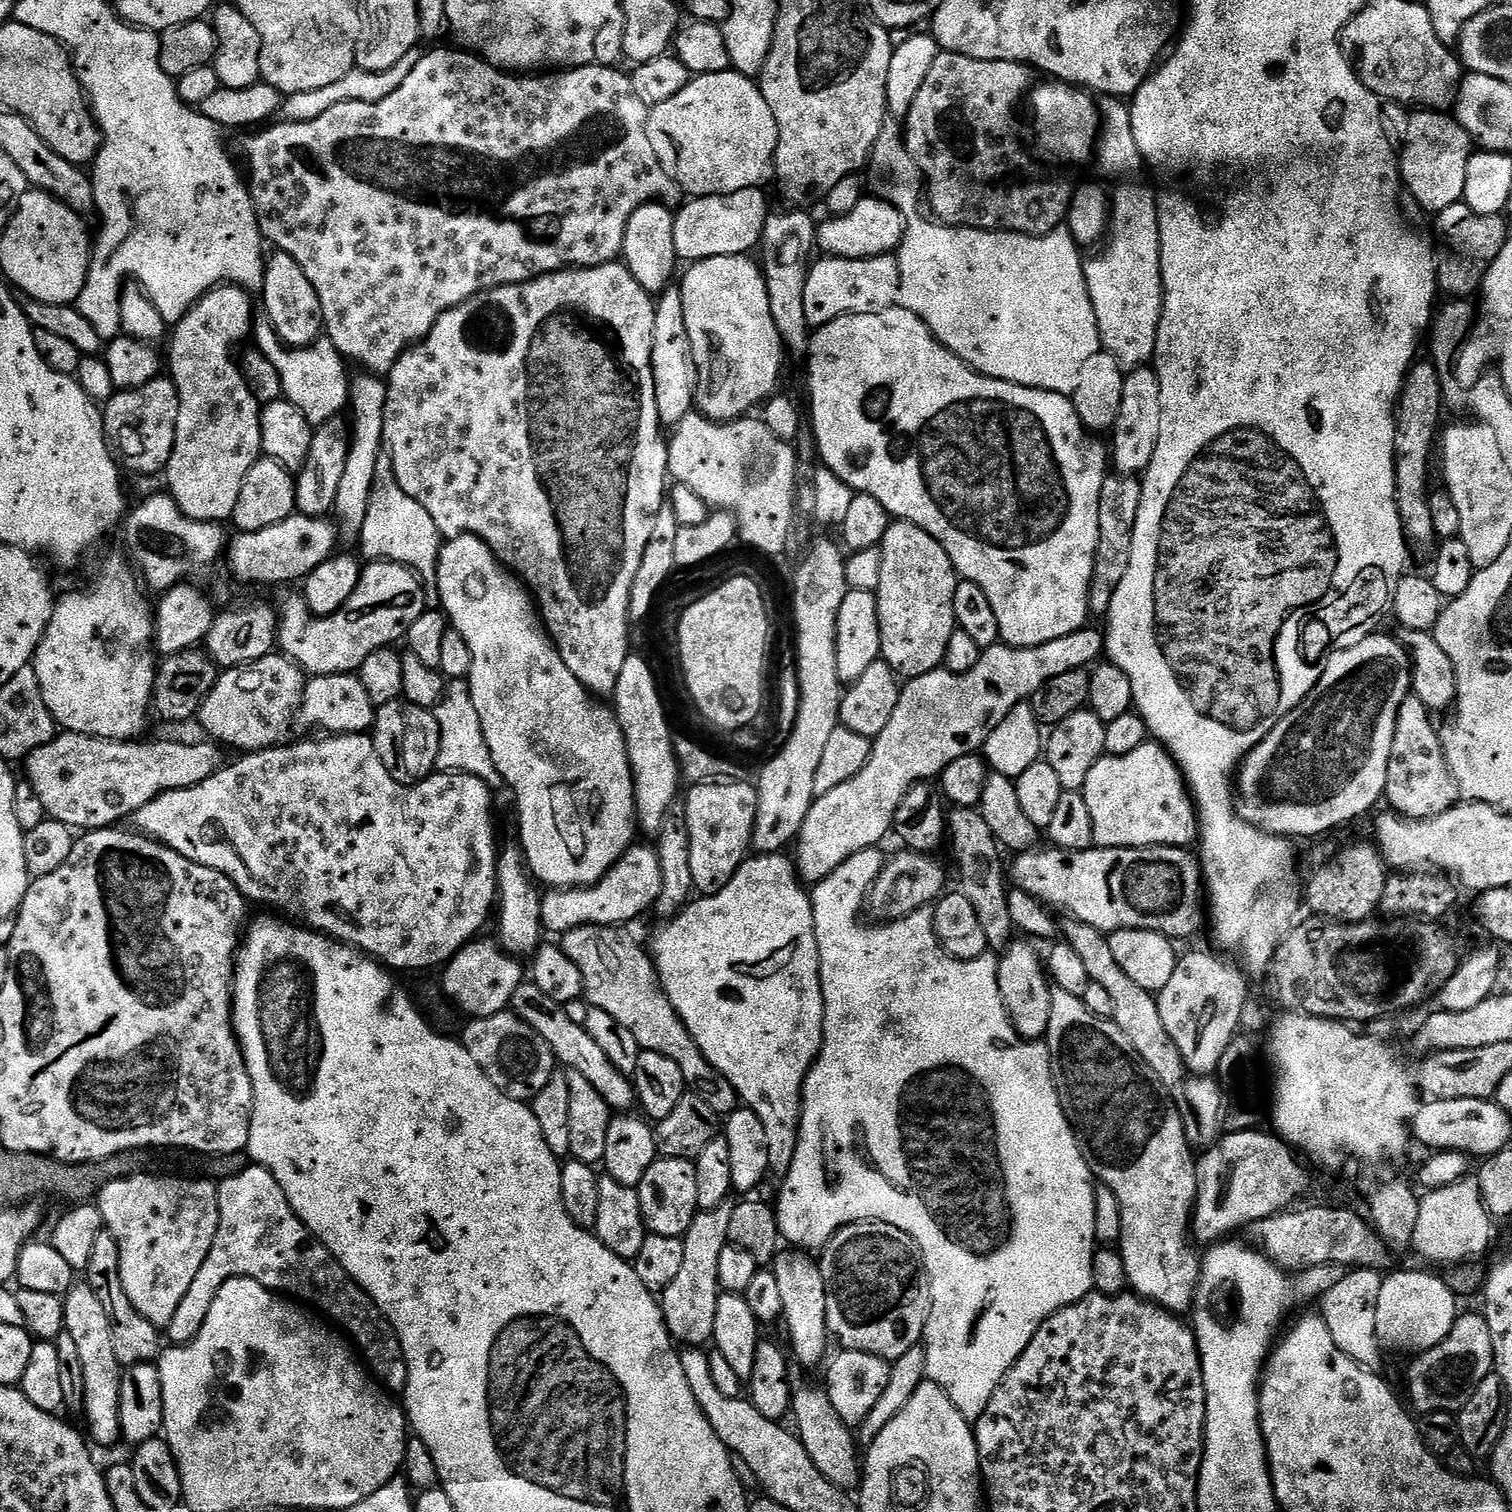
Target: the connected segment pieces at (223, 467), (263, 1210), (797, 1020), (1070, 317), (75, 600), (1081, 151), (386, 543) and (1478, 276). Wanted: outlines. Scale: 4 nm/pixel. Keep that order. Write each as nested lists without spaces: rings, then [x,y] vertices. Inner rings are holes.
[[[217,286],[204,293],[170,332],[172,349],[168,356],[166,352],[166,364],[172,367],[170,379],[176,383],[178,390],[178,430],[166,469],[167,491],[192,520],[231,521],[234,506],[238,506],[238,494],[242,494],[242,482],[246,474],[250,474],[250,466],[254,466],[254,462],[262,456],[262,406],[248,387],[237,357],[236,360],[232,357],[232,347],[253,335],[252,300],[253,297],[242,288]]]
[[[250,1166],[245,1172],[219,1181],[218,1187],[218,1234],[214,1238],[214,1246],[210,1246],[206,1262],[202,1262],[202,1270],[198,1270],[194,1282],[190,1282],[186,1298],[182,1298],[182,1306],[178,1306],[177,1313],[168,1323],[166,1336],[172,1339],[169,1341],[176,1346],[191,1342],[198,1330],[202,1330],[202,1322],[206,1322],[206,1314],[210,1314],[210,1306],[214,1306],[218,1290],[222,1290],[226,1281],[241,1276],[309,1309],[317,1308],[312,1310],[321,1317],[329,1316],[324,1318],[331,1321],[358,1352],[360,1347],[359,1355],[362,1360],[364,1355],[367,1371],[389,1393],[403,1393],[408,1381],[408,1367],[396,1331],[380,1313],[376,1303],[353,1282],[350,1274],[346,1274],[342,1265],[296,1217],[274,1174],[259,1166]]]
[[[756,854],[744,861],[739,870],[732,875],[730,882],[720,892],[713,896],[700,896],[693,899],[688,907],[671,917],[652,936],[650,943],[650,957],[653,967],[656,968],[656,976],[660,980],[660,988],[670,998],[670,1006],[678,1014],[678,1018],[686,1026],[690,1038],[702,1050],[706,1062],[734,1086],[741,1101],[751,1108],[758,1118],[762,1118],[762,1124],[768,1126],[768,1145],[770,1146],[770,1158],[774,1162],[787,1161],[790,1150],[795,1149],[796,1141],[800,1139],[800,1114],[804,1098],[804,1083],[808,1078],[808,1072],[816,1065],[816,1060],[822,1050],[824,1041],[824,999],[822,998],[822,978],[820,977],[820,959],[818,958],[818,938],[814,930],[814,914],[812,913],[812,898],[809,889],[802,883],[795,863],[787,860],[784,854]]]
[[[896,118],[885,119],[882,130],[878,134],[878,142],[872,147],[871,168],[872,173],[868,176],[868,184],[873,189],[869,189],[873,193],[878,194],[879,199],[893,204],[904,219],[904,237],[898,249],[898,259],[900,261],[899,307],[910,310],[916,315],[932,331],[932,335],[944,347],[949,348],[958,359],[963,360],[973,372],[979,372],[980,375],[989,376],[995,380],[1021,384],[1027,388],[1041,388],[1047,392],[1063,392],[1065,394],[1075,392],[1076,373],[1079,372],[1082,362],[1086,362],[1086,358],[1090,358],[1094,353],[1101,351],[1102,345],[1098,322],[1094,318],[1094,306],[1090,302],[1090,294],[1086,286],[1086,278],[1084,277],[1085,261],[1083,259],[1080,260],[1081,249],[1072,236],[1072,231],[1067,226],[1061,226],[1044,236],[1023,236],[1017,232],[987,232],[981,228],[954,228],[947,224],[939,223],[927,215],[924,217],[920,213],[922,192],[918,187],[918,173],[915,164],[912,163],[912,156],[909,154],[907,146],[904,145],[901,121]],[[891,172],[893,172],[893,176],[884,184],[884,176],[890,175]]]
[[[116,564],[97,578],[96,588],[68,592],[55,601],[48,629],[36,647],[34,667],[42,690],[42,702],[46,702],[50,714],[64,732],[121,742],[143,737],[140,735],[150,717],[158,667],[158,653],[154,647],[156,617],[153,605],[148,605],[147,598],[140,593],[137,577],[133,576],[122,565]]]
[[[1044,82],[1048,84],[1044,84],[1041,86],[1033,87],[1030,93],[1030,104],[1032,100],[1032,116],[1036,119],[1036,136],[1040,139],[1040,148],[1042,151],[1045,152],[1048,156],[1053,156],[1054,159],[1057,160],[1060,164],[1084,164],[1087,162],[1088,159],[1093,159],[1094,153],[1097,151],[1097,145],[1100,138],[1100,131],[1101,131],[1101,123],[1100,123],[1100,116],[1099,110],[1097,108],[1097,101],[1093,99],[1091,95],[1087,91],[1081,90],[1073,85],[1066,84],[1063,82]]]
[[[387,454],[381,455],[372,500],[369,502],[369,512],[366,514],[358,543],[359,550],[364,551],[363,559],[368,562],[389,560],[413,569],[424,586],[425,605],[436,610],[440,608],[436,571],[441,547],[442,537],[438,526],[434,526],[434,518],[430,518],[423,506],[418,506],[414,498],[407,496],[396,485],[396,476],[392,473],[392,460]]]
[[[1462,202],[1438,213],[1434,236],[1437,241],[1444,240],[1444,252],[1442,248],[1438,256],[1438,288],[1441,293],[1449,292],[1448,296],[1452,298],[1468,298],[1471,292],[1472,295],[1479,293],[1494,258],[1498,258],[1502,246],[1510,239],[1504,219],[1503,215],[1474,214],[1474,210]]]

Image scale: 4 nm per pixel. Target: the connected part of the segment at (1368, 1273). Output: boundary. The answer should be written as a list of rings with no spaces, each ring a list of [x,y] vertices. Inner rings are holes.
[[[1359,1268],[1341,1275],[1330,1290],[1326,1290],[1318,1304],[1319,1315],[1324,1317],[1330,1330],[1330,1338],[1359,1368],[1368,1372],[1379,1373],[1382,1349],[1377,1333],[1378,1294],[1382,1289],[1383,1279],[1376,1270]]]

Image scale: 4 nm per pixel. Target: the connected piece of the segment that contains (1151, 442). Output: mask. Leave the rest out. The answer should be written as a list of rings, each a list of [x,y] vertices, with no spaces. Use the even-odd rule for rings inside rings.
[[[1151,367],[1131,369],[1122,386],[1122,406],[1118,410],[1116,425],[1110,430],[1110,464],[1121,477],[1136,478],[1147,472],[1150,458],[1158,446],[1158,430],[1162,430],[1162,390],[1160,379]]]

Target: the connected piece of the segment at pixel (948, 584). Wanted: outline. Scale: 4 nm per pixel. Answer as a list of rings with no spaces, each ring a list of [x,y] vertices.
[[[904,520],[889,523],[879,548],[882,550],[882,578],[875,594],[880,623],[880,655],[894,669],[897,677],[905,681],[916,680],[943,665],[950,634],[958,631],[954,614],[954,594],[958,583],[956,568],[933,536]]]

